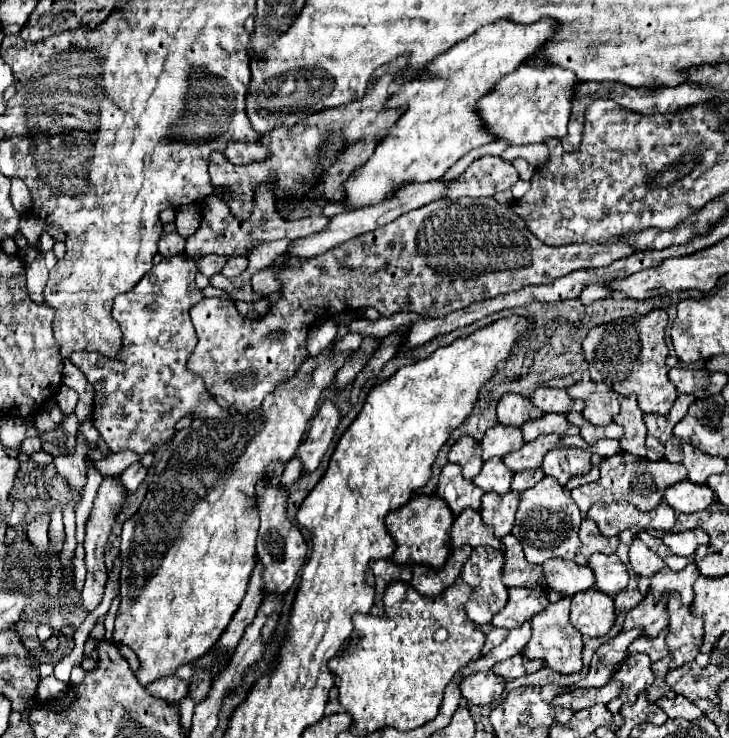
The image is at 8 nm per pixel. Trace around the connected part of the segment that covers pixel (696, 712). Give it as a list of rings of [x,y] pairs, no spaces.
[[[676,695],[674,699],[658,699],[656,703],[666,711],[666,715],[670,719],[682,717],[686,721],[694,721],[694,719],[698,719],[702,715],[702,711],[694,703],[690,703],[684,695]]]

